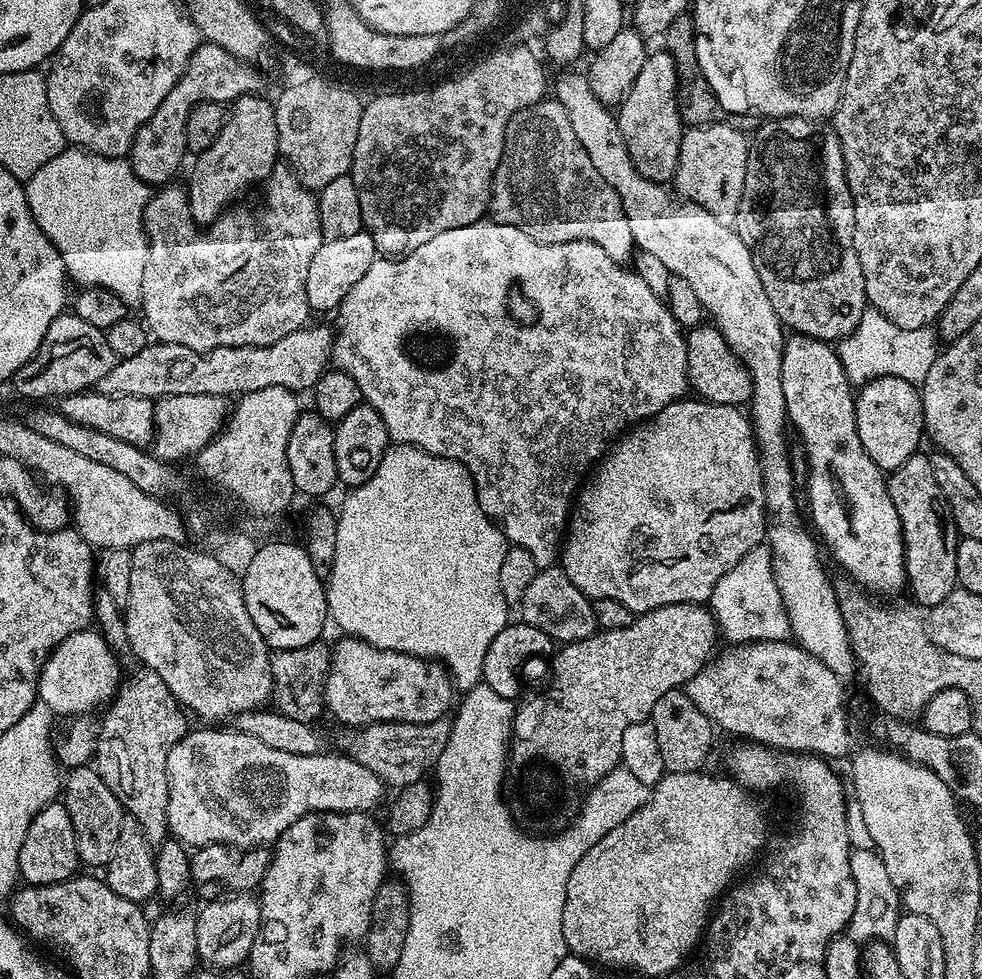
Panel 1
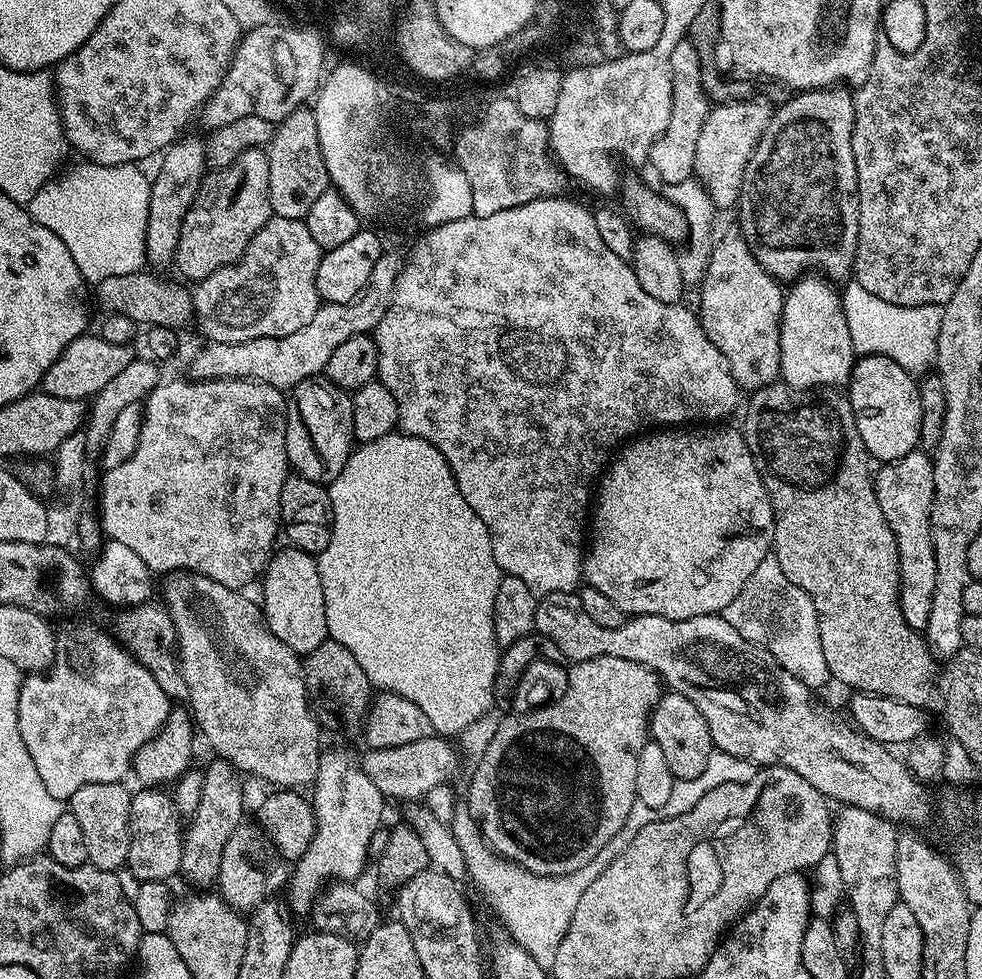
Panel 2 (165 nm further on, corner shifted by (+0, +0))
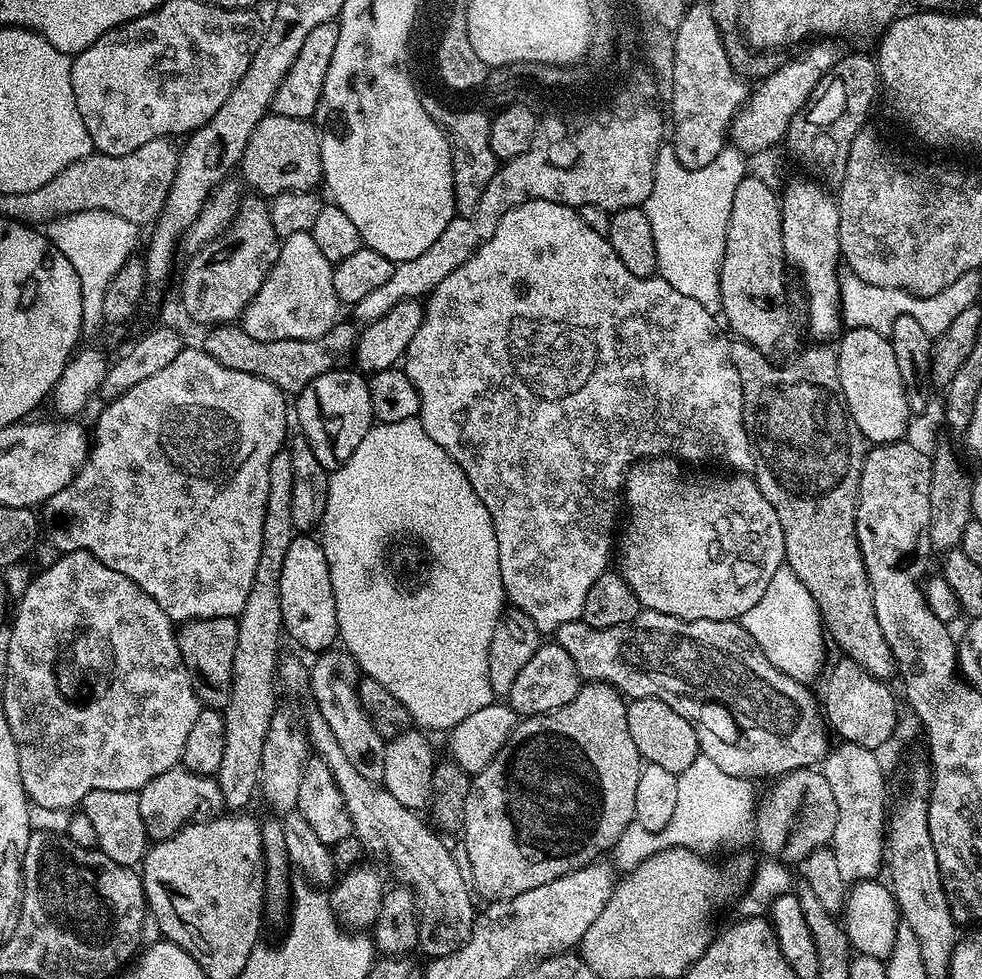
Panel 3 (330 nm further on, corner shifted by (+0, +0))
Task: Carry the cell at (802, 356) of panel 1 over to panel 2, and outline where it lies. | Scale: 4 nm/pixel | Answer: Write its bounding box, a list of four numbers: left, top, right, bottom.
[780,274,857,389]

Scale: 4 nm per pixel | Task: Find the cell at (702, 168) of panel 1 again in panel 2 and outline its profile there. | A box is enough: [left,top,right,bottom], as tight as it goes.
[694,98,773,209]

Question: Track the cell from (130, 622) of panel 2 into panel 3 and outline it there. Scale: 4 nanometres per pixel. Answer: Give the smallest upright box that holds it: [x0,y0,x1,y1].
[176,616,238,710]

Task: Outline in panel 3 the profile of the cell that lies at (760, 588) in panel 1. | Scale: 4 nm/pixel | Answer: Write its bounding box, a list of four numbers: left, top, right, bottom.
[742,566,826,684]

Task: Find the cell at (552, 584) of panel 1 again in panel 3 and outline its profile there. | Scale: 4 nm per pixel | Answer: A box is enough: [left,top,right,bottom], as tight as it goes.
[554,610,830,781]

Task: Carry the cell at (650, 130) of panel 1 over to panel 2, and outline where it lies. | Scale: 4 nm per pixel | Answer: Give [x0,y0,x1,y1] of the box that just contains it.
[647,38,710,186]

